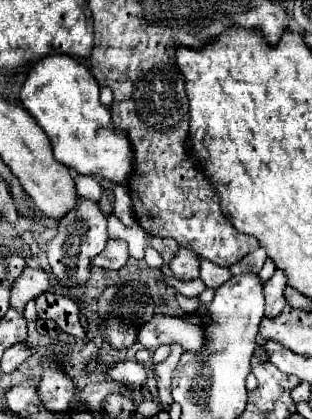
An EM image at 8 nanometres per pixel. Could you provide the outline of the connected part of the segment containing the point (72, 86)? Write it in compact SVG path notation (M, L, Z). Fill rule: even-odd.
M54 54L36 62L28 70L20 100L44 128L58 162L76 174L100 176L112 184L128 186L134 172L130 138L112 124L110 108L100 102L100 86L84 64L64 54Z

